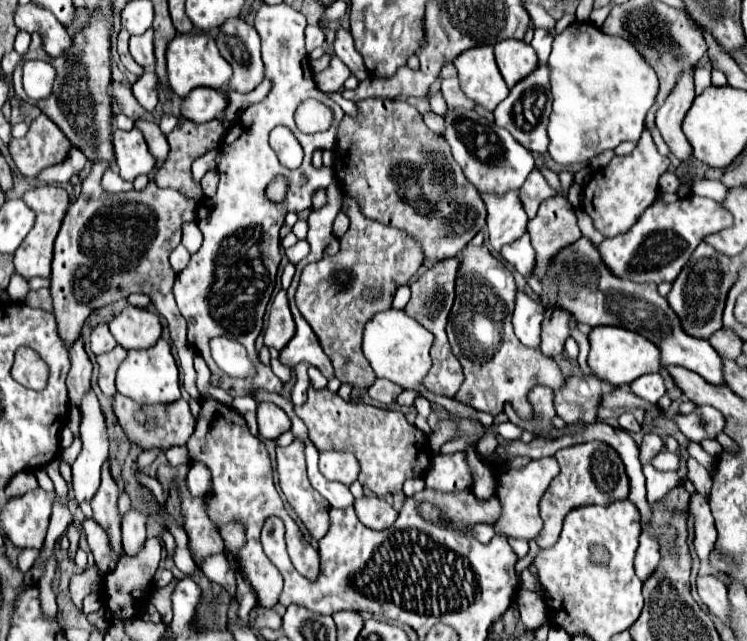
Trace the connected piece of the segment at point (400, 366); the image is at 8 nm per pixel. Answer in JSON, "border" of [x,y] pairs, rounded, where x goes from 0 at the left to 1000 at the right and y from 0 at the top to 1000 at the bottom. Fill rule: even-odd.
{"border":[[[522,480],[506,487],[487,512],[485,543],[503,587],[517,590],[544,608],[562,608],[568,618],[573,612],[565,605],[565,590],[576,577],[576,552],[573,552],[576,540],[578,540],[578,521],[554,496],[549,496],[541,484]]]}

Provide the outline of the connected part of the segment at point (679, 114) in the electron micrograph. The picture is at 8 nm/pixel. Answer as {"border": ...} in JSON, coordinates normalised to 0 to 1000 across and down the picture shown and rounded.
{"border":[[[918,106],[916,112],[910,112],[905,134],[900,137],[889,165],[884,165],[878,175],[878,197],[881,197],[884,209],[889,212],[892,225],[897,228],[897,237],[902,243],[908,243],[913,253],[921,253],[921,246],[926,243],[926,231],[913,206],[913,187],[916,187],[918,175],[924,172],[929,150],[932,150],[926,112],[929,112],[926,106]]]}

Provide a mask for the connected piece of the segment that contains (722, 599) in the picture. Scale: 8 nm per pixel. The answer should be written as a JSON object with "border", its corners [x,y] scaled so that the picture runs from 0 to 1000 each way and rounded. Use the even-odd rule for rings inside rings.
{"border":[[[934,899],[932,902],[932,920],[934,920],[937,936],[948,945],[948,952],[956,961],[961,961],[967,970],[975,973],[977,939],[975,939],[972,911],[964,908],[959,899]]]}

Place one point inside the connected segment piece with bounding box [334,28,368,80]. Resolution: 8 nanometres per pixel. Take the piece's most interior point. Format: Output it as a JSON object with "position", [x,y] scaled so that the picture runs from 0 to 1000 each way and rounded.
{"position":[461,72]}

